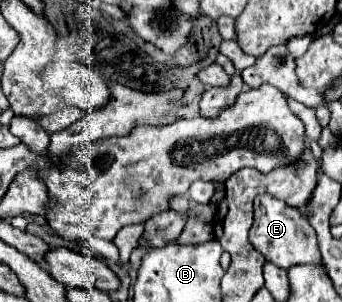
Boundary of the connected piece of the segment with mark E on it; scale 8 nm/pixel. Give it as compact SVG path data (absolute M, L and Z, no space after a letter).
M263 193L255 199L255 223L249 237L253 247L261 251L265 259L275 263L277 267L289 269L293 265L321 265L317 235L311 223L297 209L285 205L269 193Z

